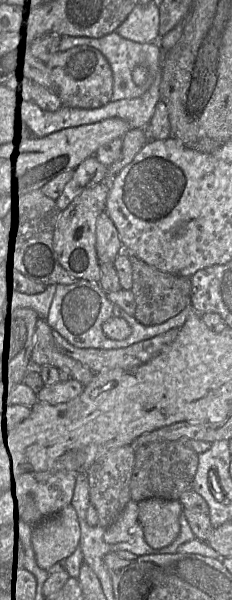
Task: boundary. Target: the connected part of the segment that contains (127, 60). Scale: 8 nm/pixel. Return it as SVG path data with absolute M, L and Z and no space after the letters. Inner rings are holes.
M116 32L109 33L100 38L65 36L62 37L59 51L65 52L78 46L90 46L96 48L105 56L109 62L114 78L112 101L136 99L141 97L149 90L156 77L162 74L163 55L161 54L161 39L157 38L155 40L155 44L138 43L123 38ZM138 65L144 66L148 69L148 78L141 86L136 85L132 79L132 72Z

